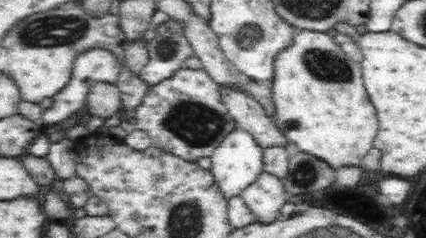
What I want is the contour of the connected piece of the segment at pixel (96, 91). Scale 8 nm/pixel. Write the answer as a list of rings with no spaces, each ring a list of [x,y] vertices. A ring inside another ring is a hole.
[[[99,82],[94,84],[88,92],[86,103],[92,116],[108,118],[118,113],[122,107],[122,93],[116,84]]]

